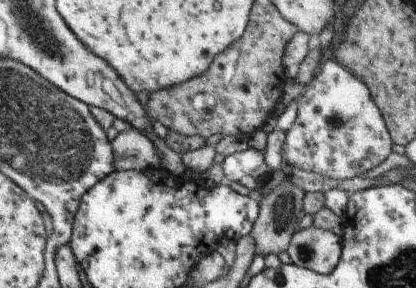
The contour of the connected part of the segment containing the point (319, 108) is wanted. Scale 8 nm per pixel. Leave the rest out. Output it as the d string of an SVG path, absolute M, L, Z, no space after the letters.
M328 59L300 96L296 120L282 144L282 158L290 167L316 172L334 181L344 180L379 166L392 153L393 144L368 86L346 67Z

